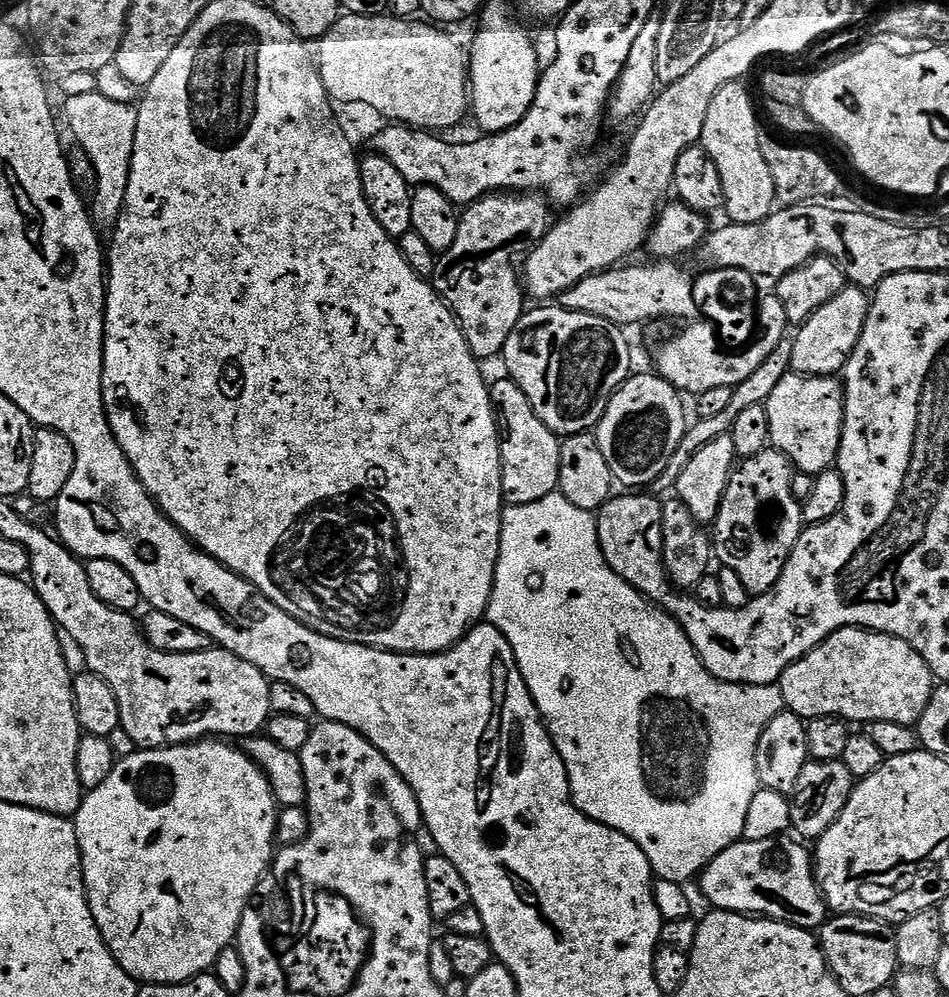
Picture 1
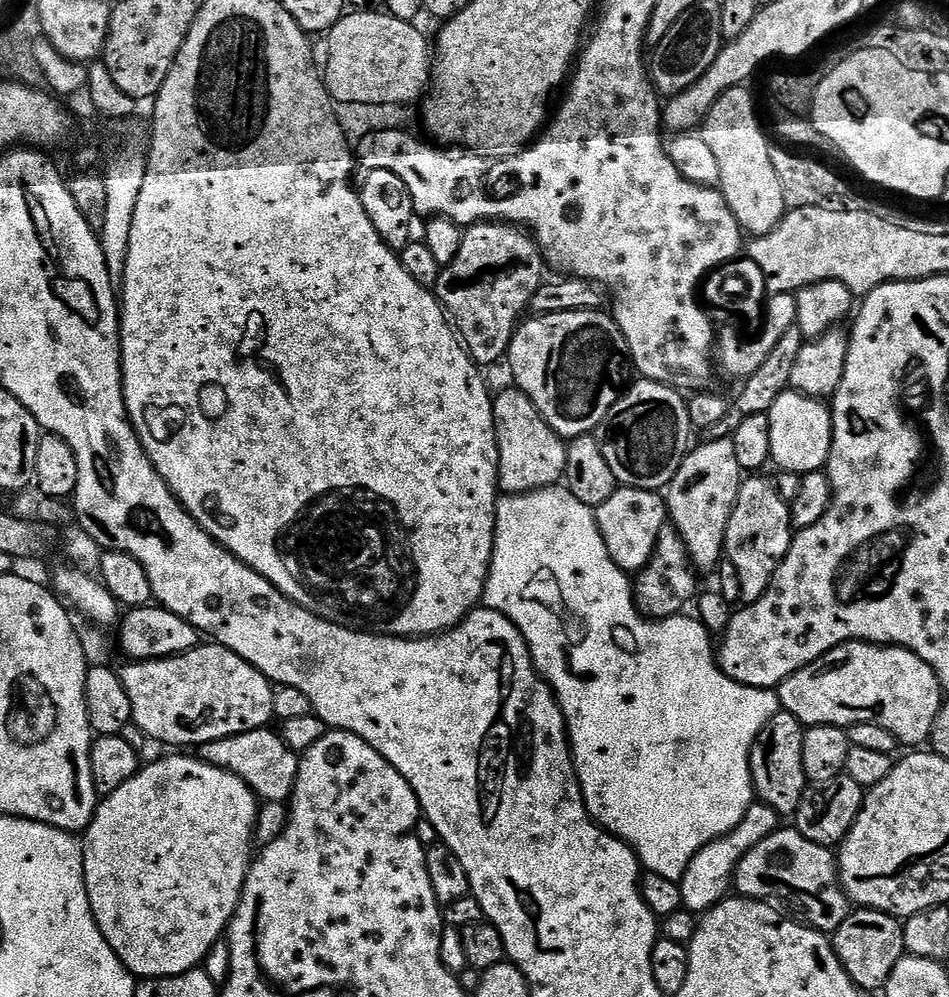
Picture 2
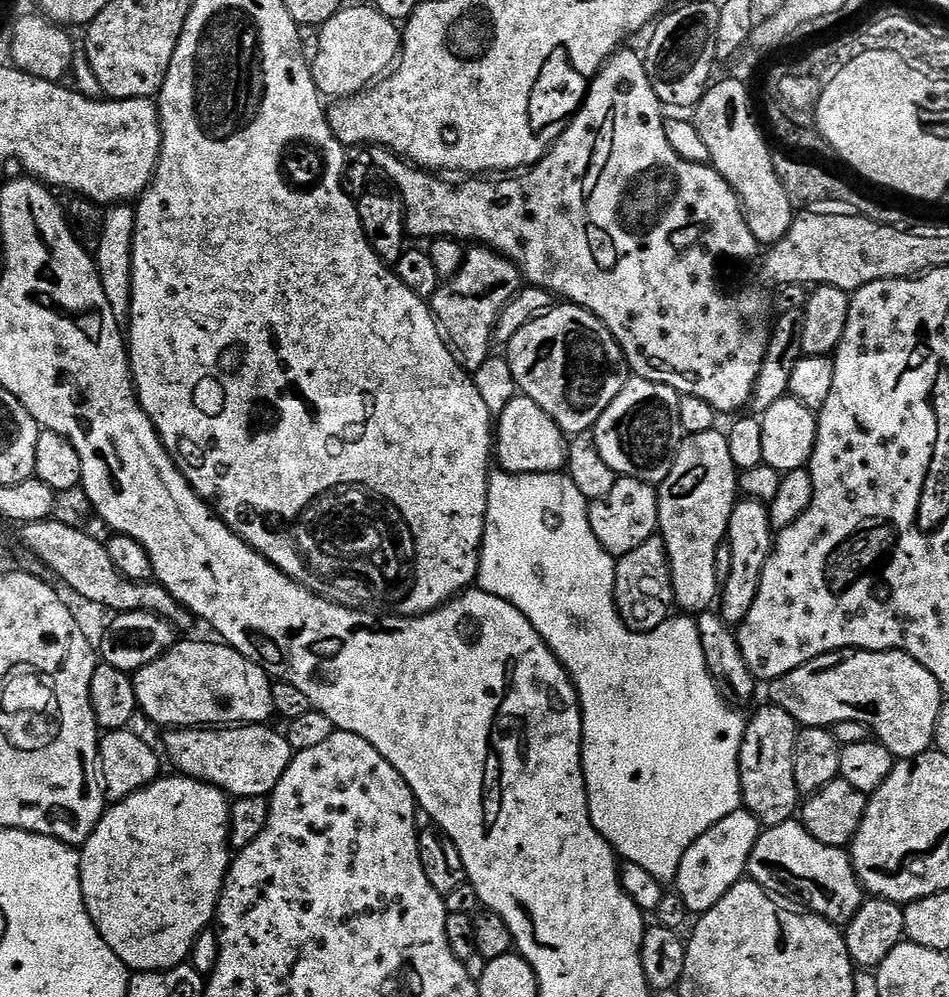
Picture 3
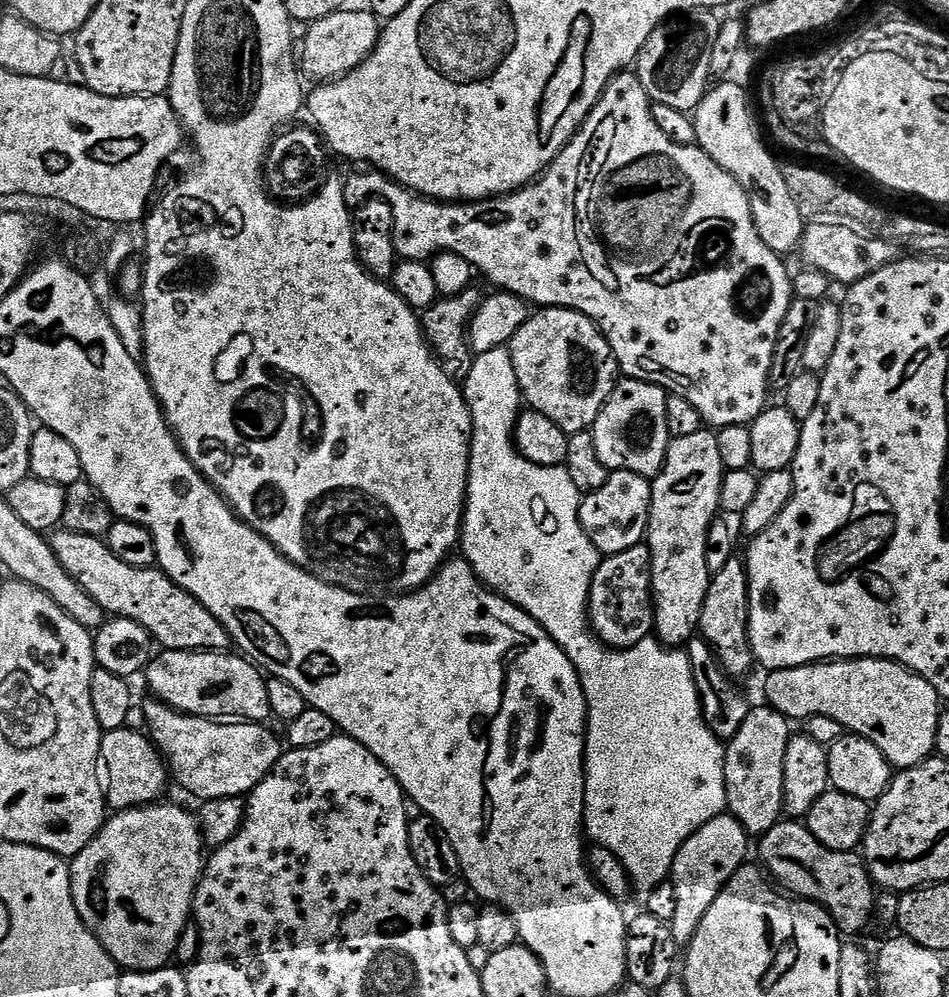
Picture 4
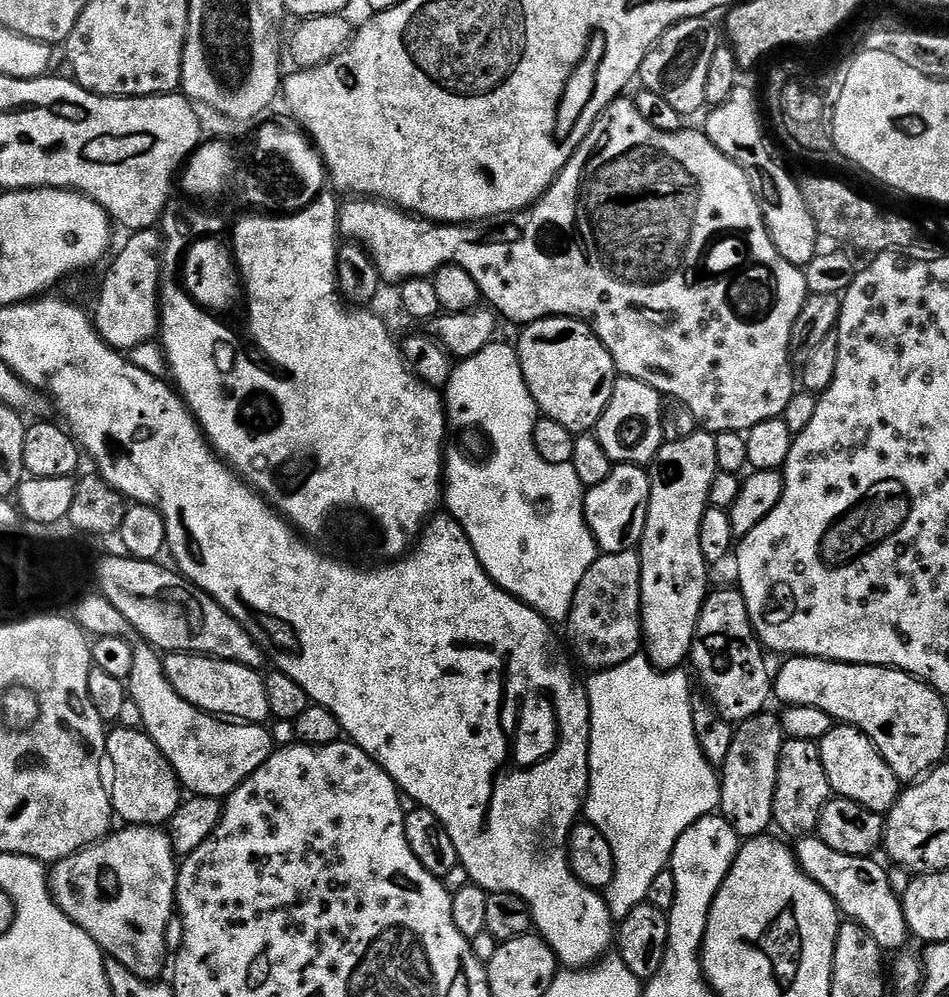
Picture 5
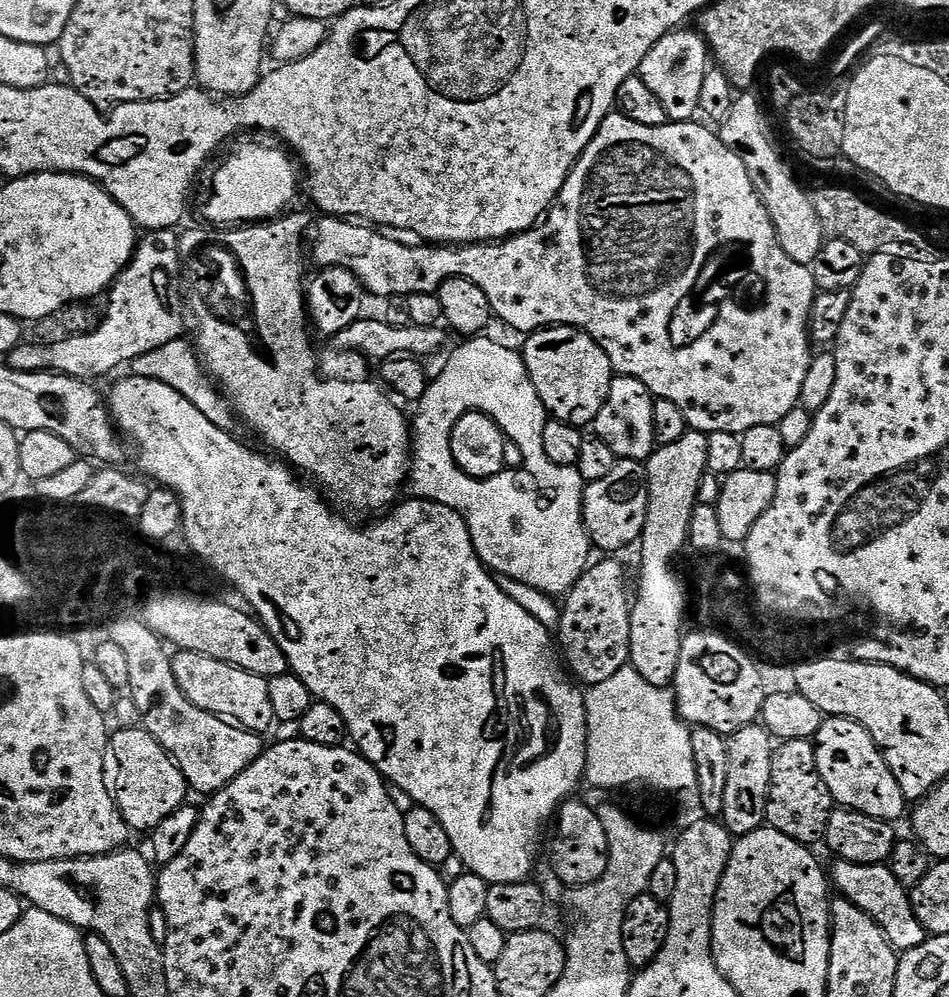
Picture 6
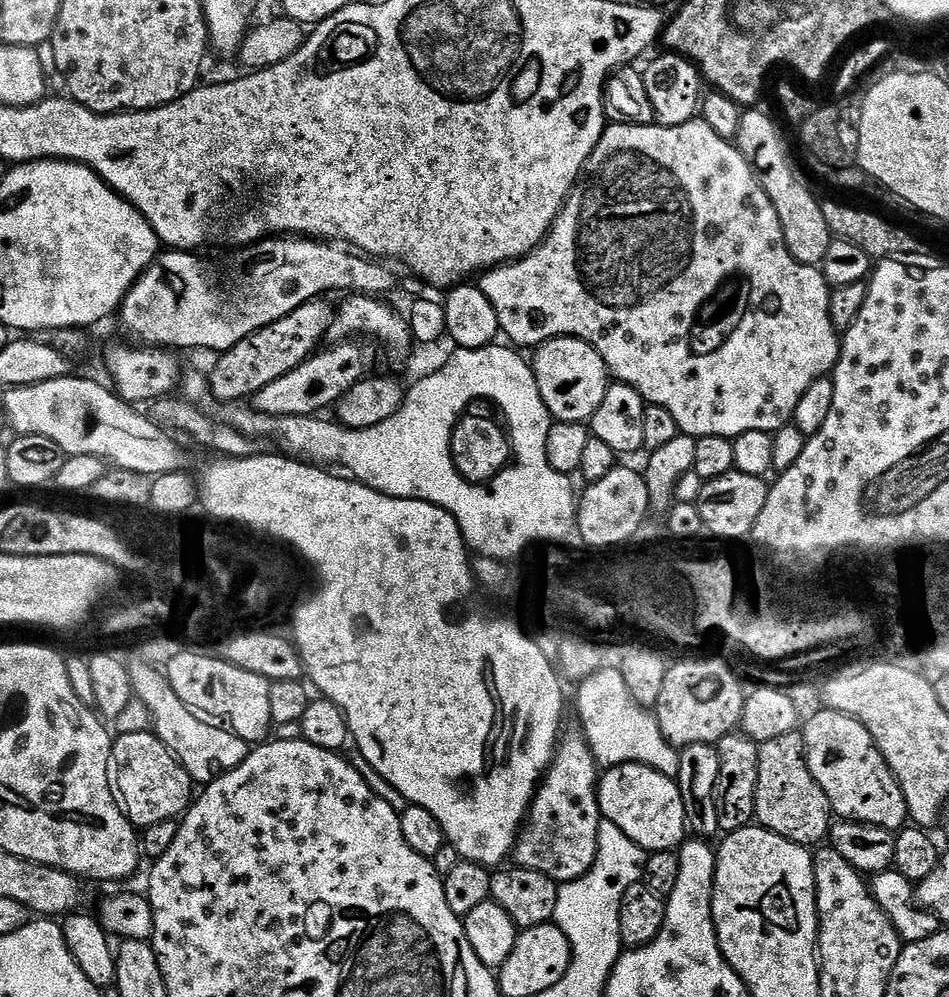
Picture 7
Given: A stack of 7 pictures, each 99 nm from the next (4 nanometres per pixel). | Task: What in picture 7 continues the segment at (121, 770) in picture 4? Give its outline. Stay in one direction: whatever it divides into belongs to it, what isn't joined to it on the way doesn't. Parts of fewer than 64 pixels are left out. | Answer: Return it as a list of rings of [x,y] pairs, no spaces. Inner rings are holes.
[[[151,730],[142,734],[119,734],[113,739],[110,775],[118,803],[137,830],[154,826],[154,822],[183,817],[194,799],[190,774],[186,774],[178,758]]]

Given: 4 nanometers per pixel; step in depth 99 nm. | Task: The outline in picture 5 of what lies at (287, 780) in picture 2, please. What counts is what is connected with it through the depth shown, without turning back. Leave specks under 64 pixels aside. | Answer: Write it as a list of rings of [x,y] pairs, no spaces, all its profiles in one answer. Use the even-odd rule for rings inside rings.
[[[147,642],[133,643],[132,649],[134,666],[126,681],[128,698],[142,710],[143,731],[162,750],[191,795],[226,798],[272,757],[272,733],[264,724],[233,722],[198,710],[170,686],[164,673],[164,656],[157,649]]]

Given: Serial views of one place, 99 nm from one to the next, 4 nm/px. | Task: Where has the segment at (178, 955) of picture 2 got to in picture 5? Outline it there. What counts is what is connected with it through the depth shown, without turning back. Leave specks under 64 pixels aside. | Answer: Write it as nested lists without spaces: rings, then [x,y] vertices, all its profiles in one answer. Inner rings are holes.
[[[124,826],[119,830],[113,831],[104,837],[103,840],[96,841],[89,848],[83,848],[82,851],[68,856],[64,860],[57,860],[50,868],[50,883],[52,886],[52,896],[56,900],[56,905],[63,910],[72,921],[78,926],[82,926],[82,930],[86,930],[86,934],[90,934],[90,938],[94,938],[94,942],[98,942],[98,946],[104,951],[105,957],[122,962],[122,966],[127,966],[129,970],[134,970],[134,974],[138,974],[138,978],[143,980],[160,980],[165,975],[166,964],[164,968],[164,959],[168,956],[170,945],[168,942],[168,924],[174,919],[176,912],[176,874],[178,871],[178,857],[172,843],[168,837],[167,831],[163,827],[142,828],[139,826]]]

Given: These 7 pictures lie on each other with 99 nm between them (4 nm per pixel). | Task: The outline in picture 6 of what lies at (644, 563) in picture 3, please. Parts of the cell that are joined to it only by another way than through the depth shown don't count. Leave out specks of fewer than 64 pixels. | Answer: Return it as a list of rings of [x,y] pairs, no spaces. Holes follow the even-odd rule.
[[[600,559],[604,560],[584,569],[578,582],[563,597],[564,609],[560,612],[558,648],[567,671],[584,686],[606,682],[606,678],[614,678],[614,674],[625,671],[630,664],[630,588],[628,592],[624,585],[624,568],[616,561],[619,559]]]

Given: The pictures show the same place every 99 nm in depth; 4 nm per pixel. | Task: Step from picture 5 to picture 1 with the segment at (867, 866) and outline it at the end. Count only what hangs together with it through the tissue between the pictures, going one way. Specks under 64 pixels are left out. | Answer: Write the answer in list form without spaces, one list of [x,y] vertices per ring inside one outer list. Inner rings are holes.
[[[799,839],[745,840],[731,844],[708,863],[698,885],[713,909],[742,912],[765,920],[781,920],[799,928],[820,930],[830,920],[830,909],[816,883],[814,856]]]

